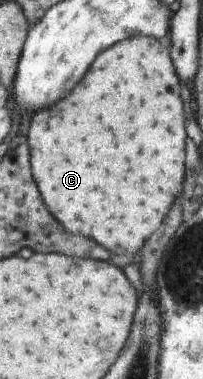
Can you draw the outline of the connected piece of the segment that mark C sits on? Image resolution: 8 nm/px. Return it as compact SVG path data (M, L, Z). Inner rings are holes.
M135 35L105 49L93 61L85 77L65 97L61 106L48 106L39 113L33 114L30 120L27 143L31 147L32 173L37 174L37 182L41 182L41 194L45 194L45 206L49 212L61 223L61 226L70 233L93 239L106 247L111 254L138 254L145 241L161 226L165 215L169 212L175 198L181 192L183 184L183 168L185 168L185 116L183 116L183 102L181 102L181 84L176 68L173 68L169 50L161 46L155 37Z

